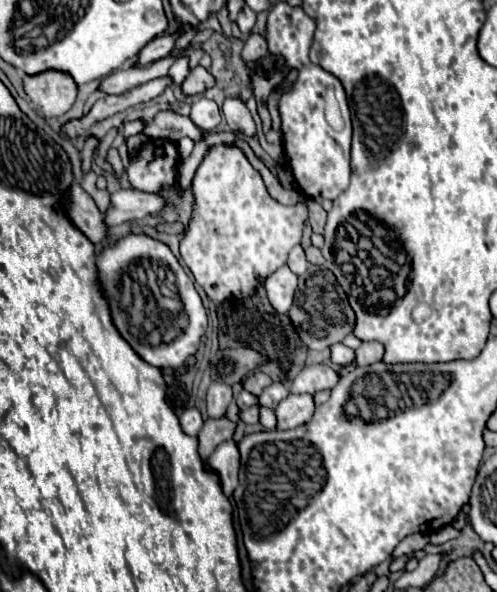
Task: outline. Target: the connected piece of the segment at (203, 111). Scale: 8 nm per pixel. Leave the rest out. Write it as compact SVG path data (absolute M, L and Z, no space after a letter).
M201 98L191 104L189 118L201 128L201 130L215 130L221 122L221 112L213 100Z

